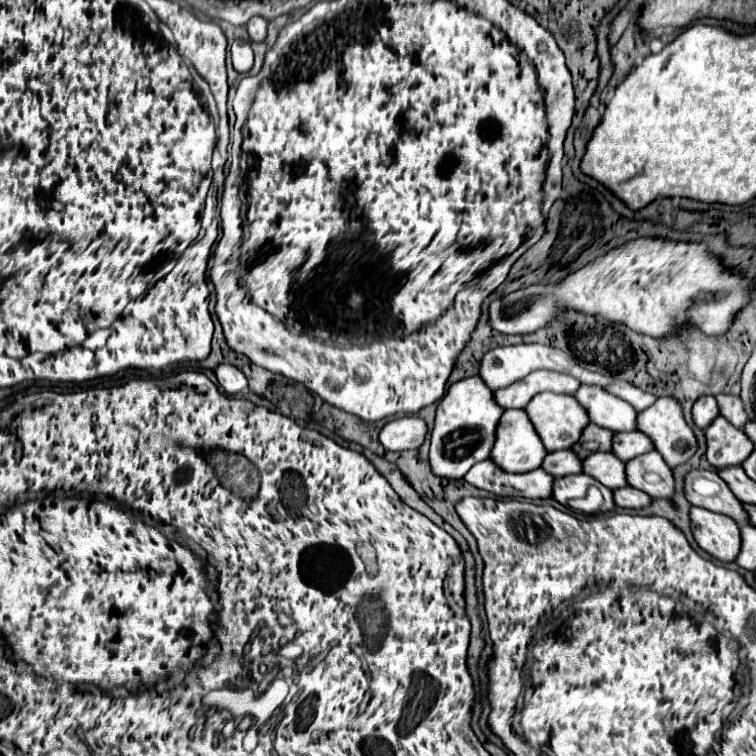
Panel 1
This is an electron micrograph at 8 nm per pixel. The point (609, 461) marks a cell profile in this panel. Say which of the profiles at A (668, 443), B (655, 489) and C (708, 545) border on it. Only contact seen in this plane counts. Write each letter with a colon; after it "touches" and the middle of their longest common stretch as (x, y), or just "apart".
A: apart
B: touches (624, 473)
C: apart

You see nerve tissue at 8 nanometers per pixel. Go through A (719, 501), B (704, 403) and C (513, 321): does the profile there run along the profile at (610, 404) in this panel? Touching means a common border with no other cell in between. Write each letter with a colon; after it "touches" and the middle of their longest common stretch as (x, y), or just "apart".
A: apart
B: apart
C: apart

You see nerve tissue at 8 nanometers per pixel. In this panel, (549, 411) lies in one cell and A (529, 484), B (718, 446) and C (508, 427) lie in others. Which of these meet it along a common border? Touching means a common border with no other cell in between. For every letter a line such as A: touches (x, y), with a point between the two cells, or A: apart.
A: apart
B: apart
C: touches (534, 429)

